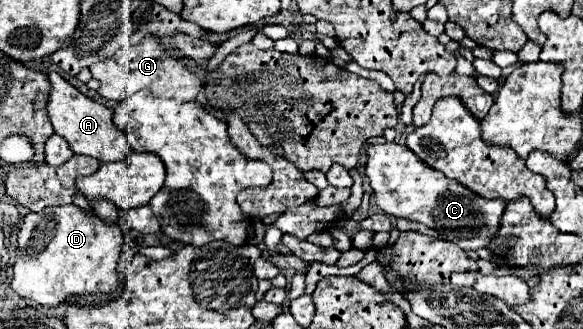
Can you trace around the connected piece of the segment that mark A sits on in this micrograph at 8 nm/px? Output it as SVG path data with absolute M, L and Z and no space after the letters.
M49 72L47 76L49 76L49 82L51 82L47 112L49 112L49 118L51 118L55 132L61 134L69 142L71 150L75 154L93 156L101 162L123 160L131 152L131 148L129 148L129 142L125 140L125 134L113 124L113 120L111 120L113 112L109 108L105 108L103 104L99 104L99 102L87 98L85 94L81 94L75 86L71 86L57 72Z

